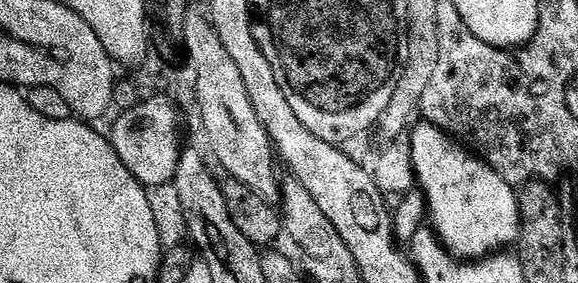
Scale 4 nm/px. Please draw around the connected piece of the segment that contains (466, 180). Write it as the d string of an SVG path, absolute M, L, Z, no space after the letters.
M415 123L409 129L409 136L408 159L412 176L425 196L428 224L434 235L442 241L442 247L455 260L463 262L473 262L482 259L483 256L493 256L509 249L511 247L509 244L519 239L522 226L515 185L504 182L504 178L500 178L500 174L496 174L496 170L492 170L485 160L475 156L434 124Z

